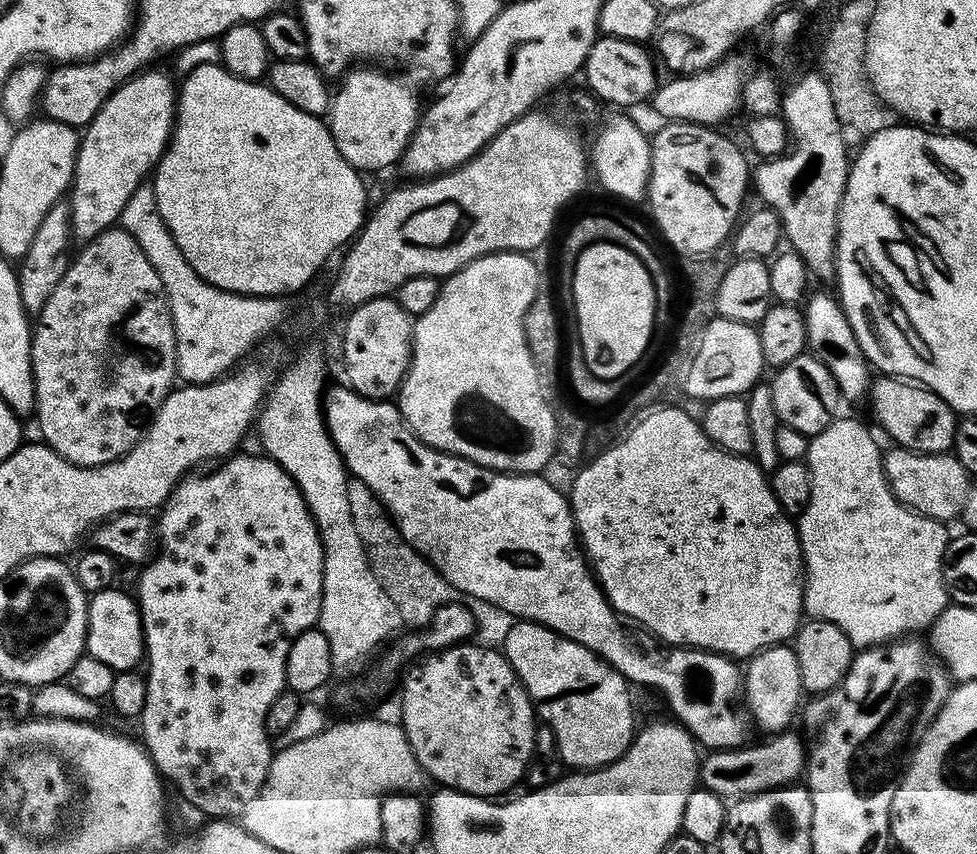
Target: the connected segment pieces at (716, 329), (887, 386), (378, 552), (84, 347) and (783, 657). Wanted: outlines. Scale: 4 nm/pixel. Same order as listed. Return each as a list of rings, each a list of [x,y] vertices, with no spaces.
[[[714,318],[706,326],[696,355],[692,357],[683,377],[682,385],[699,402],[717,400],[727,396],[744,396],[766,372],[760,333],[751,324],[737,320]]]
[[[880,374],[871,381],[866,404],[872,407],[873,418],[880,423],[881,430],[892,439],[893,445],[909,448],[912,452],[948,452],[956,443],[957,413],[953,412],[945,400],[931,392],[929,388],[915,382]]]
[[[350,474],[347,478],[346,492],[351,521],[354,522],[354,530],[357,531],[359,541],[365,548],[365,556],[372,573],[382,586],[383,592],[390,598],[392,607],[398,610],[401,623],[416,628],[415,630],[426,628],[441,604],[455,601],[455,588],[442,578],[427,557],[421,556],[415,549],[405,544],[399,528],[384,505],[366,486],[366,482]]]
[[[113,226],[105,232],[99,232],[94,239],[87,241],[80,253],[71,257],[66,274],[62,274],[62,282],[58,282],[54,294],[50,294],[46,306],[38,313],[34,320],[32,333],[32,373],[34,374],[34,386],[36,387],[36,410],[34,420],[40,423],[40,432],[43,443],[53,448],[62,458],[66,458],[71,464],[80,468],[97,468],[103,464],[111,464],[113,460],[124,456],[130,451],[140,437],[144,435],[145,428],[150,423],[150,418],[156,415],[160,403],[173,391],[176,375],[176,339],[174,338],[174,326],[172,315],[168,309],[168,297],[164,295],[162,278],[150,266],[150,258],[142,254],[142,246],[130,238],[125,228]]]
[[[788,646],[765,648],[751,657],[747,664],[742,676],[742,700],[746,705],[747,715],[756,719],[757,726],[764,734],[785,731],[791,725],[788,723],[791,722],[804,692],[795,651]]]

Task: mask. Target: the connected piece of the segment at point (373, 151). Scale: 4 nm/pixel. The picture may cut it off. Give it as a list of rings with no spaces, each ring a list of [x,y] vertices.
[[[353,67],[339,81],[340,89],[335,89],[326,116],[327,126],[342,158],[364,174],[380,172],[399,161],[422,115],[422,104],[416,101],[411,86],[376,68],[379,67]]]

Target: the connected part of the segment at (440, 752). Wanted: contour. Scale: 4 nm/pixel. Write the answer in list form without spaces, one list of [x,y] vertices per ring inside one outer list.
[[[465,642],[443,650],[433,651],[425,655],[421,664],[416,664],[408,672],[404,680],[404,689],[400,692],[400,717],[399,723],[404,729],[406,738],[418,758],[418,762],[424,767],[425,773],[437,780],[437,785],[446,788],[455,788],[457,792],[465,792],[468,796],[482,796],[485,798],[496,798],[499,792],[508,792],[516,783],[525,779],[528,764],[532,760],[532,753],[536,750],[536,729],[538,717],[534,711],[534,701],[528,695],[523,684],[521,684],[516,671],[510,666],[510,662],[504,656],[503,651],[495,647],[481,647],[476,642]]]

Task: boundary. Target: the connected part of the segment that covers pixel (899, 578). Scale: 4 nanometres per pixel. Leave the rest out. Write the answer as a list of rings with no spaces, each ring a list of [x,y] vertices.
[[[837,418],[826,426],[819,434],[808,441],[808,454],[806,463],[810,470],[810,502],[806,502],[806,510],[798,518],[798,531],[800,533],[800,549],[804,555],[804,610],[811,619],[834,622],[846,638],[850,638],[853,649],[863,650],[874,648],[916,634],[919,628],[927,629],[933,620],[937,620],[950,601],[948,592],[944,589],[944,552],[948,548],[950,532],[947,532],[941,521],[923,516],[908,508],[890,490],[888,479],[884,473],[884,458],[882,448],[876,445],[872,432],[860,420],[843,420]]]

